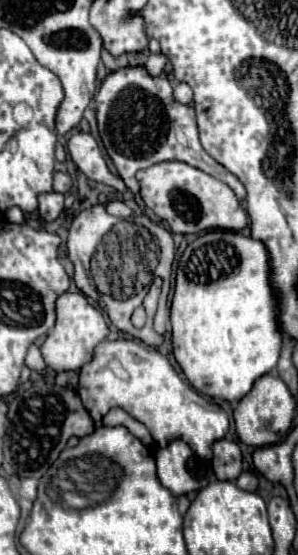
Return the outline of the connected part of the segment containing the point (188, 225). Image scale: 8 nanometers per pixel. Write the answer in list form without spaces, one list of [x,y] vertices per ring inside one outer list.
[[[165,161],[137,173],[141,185],[141,199],[153,213],[167,221],[173,233],[201,233],[205,229],[241,231],[247,227],[247,213],[243,211],[235,193],[219,179],[179,161]]]

